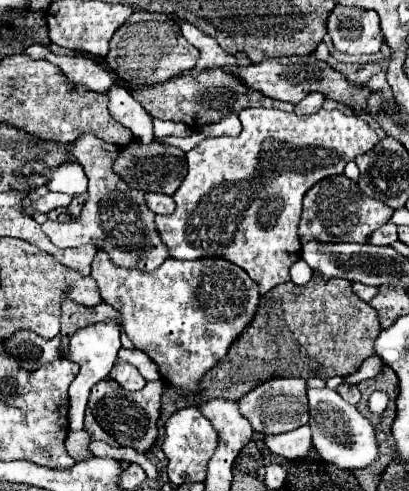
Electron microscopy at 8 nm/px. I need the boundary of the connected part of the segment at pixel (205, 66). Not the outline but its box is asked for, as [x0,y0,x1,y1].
[172,16,236,72]

